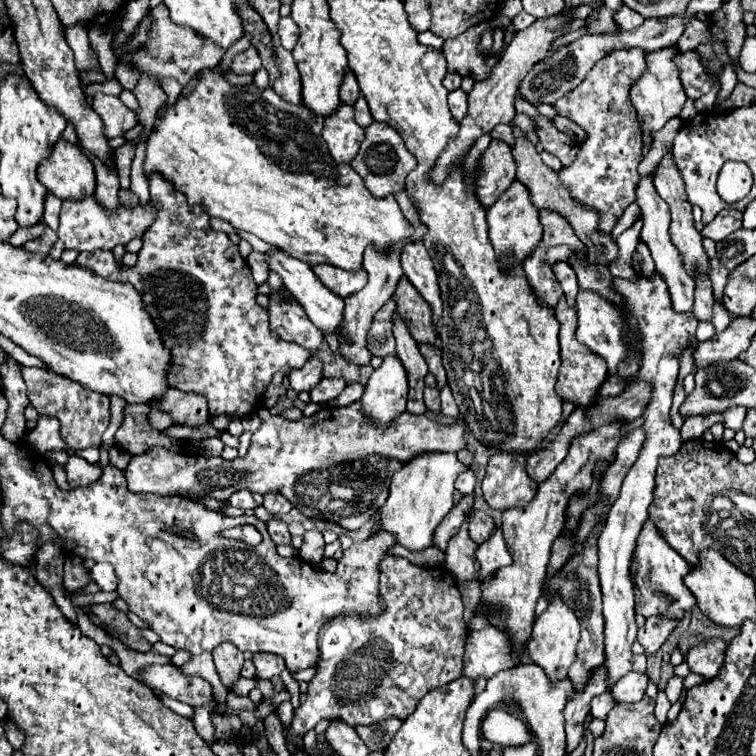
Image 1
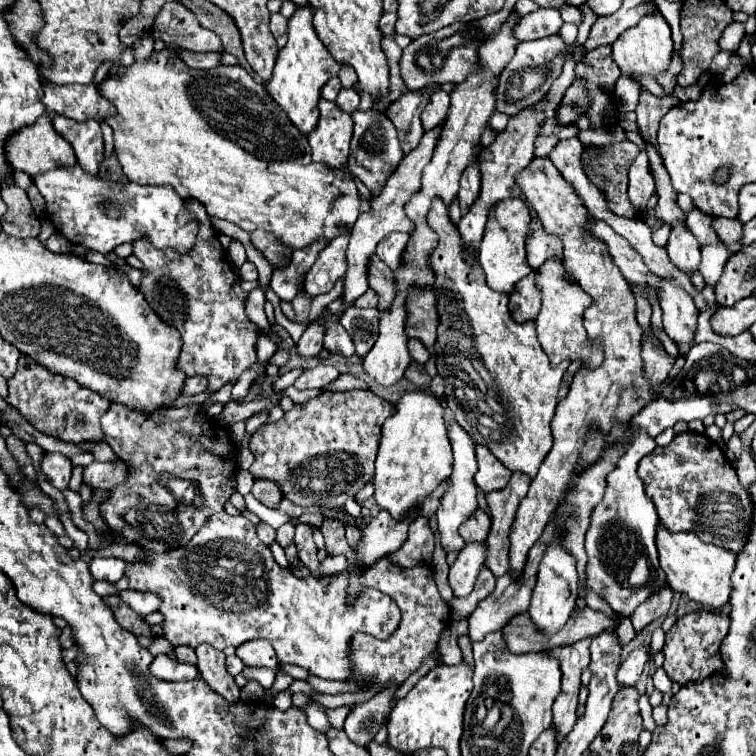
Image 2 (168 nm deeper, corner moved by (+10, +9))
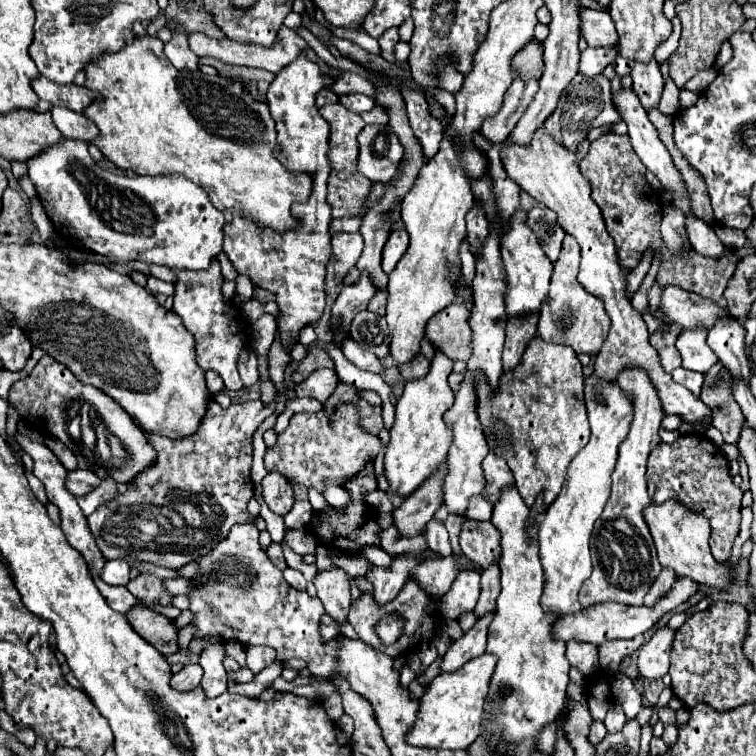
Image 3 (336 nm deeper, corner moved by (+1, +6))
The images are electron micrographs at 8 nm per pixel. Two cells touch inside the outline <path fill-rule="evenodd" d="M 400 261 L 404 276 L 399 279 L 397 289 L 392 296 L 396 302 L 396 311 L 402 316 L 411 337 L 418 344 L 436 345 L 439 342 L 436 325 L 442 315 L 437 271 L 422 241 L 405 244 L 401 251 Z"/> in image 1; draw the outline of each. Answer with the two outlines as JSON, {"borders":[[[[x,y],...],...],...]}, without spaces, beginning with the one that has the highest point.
{"borders":[[[[422,241],[407,243],[401,251],[404,276],[413,284],[420,296],[431,305],[434,323],[440,321],[442,300],[437,271]]],[[[405,276],[399,279],[392,299],[396,302],[396,311],[402,316],[411,337],[418,344],[438,344],[437,324],[434,323],[431,305]]]]}

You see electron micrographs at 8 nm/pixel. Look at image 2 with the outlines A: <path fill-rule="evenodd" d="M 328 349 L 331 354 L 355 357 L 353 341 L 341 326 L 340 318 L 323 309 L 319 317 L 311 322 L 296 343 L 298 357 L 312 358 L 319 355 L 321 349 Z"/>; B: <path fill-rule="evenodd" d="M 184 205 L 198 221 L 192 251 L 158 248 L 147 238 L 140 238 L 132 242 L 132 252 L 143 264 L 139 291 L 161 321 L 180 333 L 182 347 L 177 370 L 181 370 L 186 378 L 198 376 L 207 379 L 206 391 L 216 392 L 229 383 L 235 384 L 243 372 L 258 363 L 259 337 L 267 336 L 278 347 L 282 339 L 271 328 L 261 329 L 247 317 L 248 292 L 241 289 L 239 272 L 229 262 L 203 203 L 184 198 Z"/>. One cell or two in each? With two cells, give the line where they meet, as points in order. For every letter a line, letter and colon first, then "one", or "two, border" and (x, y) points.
A: two, border (315, 321), (324, 328), (324, 346)
B: one

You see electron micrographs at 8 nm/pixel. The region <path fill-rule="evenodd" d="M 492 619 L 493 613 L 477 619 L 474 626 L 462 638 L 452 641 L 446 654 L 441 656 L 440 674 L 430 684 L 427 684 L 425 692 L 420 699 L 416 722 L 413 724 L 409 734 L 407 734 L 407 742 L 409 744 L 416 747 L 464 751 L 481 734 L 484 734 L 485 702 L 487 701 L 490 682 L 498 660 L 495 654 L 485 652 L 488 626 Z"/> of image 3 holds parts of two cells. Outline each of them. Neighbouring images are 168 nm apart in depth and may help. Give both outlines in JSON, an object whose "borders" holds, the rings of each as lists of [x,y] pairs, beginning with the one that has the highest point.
{"borders":[[[[493,613],[486,614],[477,619],[474,626],[458,640],[452,641],[446,654],[442,657],[440,673],[448,673],[460,670],[466,662],[475,656],[483,654],[487,645],[488,626],[492,622]]],[[[483,652],[466,662],[460,670],[440,673],[427,684],[416,722],[407,734],[407,742],[416,747],[464,751],[484,734],[485,702],[497,660],[495,654]]]]}

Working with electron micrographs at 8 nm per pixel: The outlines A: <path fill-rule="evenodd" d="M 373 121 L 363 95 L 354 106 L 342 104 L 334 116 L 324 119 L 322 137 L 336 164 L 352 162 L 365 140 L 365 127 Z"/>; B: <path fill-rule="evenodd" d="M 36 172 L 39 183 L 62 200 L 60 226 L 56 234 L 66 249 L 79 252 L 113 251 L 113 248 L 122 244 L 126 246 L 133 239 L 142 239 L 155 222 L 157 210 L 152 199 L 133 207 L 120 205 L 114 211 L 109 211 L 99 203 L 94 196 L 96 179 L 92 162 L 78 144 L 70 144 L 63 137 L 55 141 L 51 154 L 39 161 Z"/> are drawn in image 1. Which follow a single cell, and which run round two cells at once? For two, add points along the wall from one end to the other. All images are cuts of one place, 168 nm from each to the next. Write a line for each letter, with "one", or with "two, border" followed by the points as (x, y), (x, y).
A: two, border (354, 106), (353, 119), (363, 129)
B: two, border (93, 195), (84, 195), (78, 199), (64, 199), (62, 201)

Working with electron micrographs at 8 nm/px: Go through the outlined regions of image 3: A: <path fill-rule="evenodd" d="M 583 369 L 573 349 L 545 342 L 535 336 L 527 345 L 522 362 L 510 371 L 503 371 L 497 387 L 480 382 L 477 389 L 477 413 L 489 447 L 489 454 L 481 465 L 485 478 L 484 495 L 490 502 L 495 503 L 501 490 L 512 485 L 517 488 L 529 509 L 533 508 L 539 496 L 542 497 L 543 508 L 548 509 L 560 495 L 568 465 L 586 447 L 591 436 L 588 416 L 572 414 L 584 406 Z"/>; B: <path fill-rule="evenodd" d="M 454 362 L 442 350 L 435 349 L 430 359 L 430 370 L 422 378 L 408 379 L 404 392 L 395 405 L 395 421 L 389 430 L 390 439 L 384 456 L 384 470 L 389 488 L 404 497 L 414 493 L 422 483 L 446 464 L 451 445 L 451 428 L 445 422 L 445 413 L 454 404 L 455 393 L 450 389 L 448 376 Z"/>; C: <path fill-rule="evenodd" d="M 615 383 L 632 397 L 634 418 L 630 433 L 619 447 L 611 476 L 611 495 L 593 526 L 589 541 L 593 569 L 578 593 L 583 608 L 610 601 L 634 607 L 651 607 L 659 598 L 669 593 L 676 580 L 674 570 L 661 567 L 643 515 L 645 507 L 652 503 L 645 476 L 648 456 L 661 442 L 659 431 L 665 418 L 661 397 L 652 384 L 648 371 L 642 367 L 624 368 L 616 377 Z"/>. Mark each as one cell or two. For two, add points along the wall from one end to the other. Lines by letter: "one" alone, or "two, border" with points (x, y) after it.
A: two, border (489, 451), (493, 451), (506, 463), (513, 475), (514, 484)
B: one
C: two, border (661, 567), (643, 597), (643, 604)

